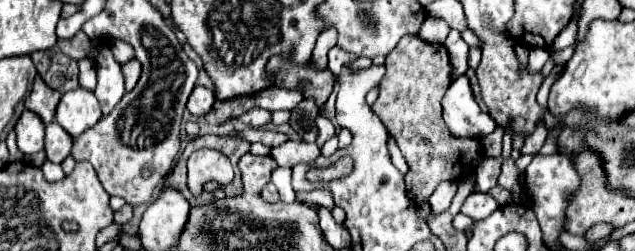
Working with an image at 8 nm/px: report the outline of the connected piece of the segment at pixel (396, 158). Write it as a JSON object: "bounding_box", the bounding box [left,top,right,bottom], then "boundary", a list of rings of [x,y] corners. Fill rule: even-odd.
{"bounding_box":[388,135,408,175],"boundary":[[[389,135],[388,149],[391,155],[392,162],[399,169],[399,171],[403,175],[405,175],[408,171],[408,165],[399,147],[397,146],[395,139],[391,135]]]}

